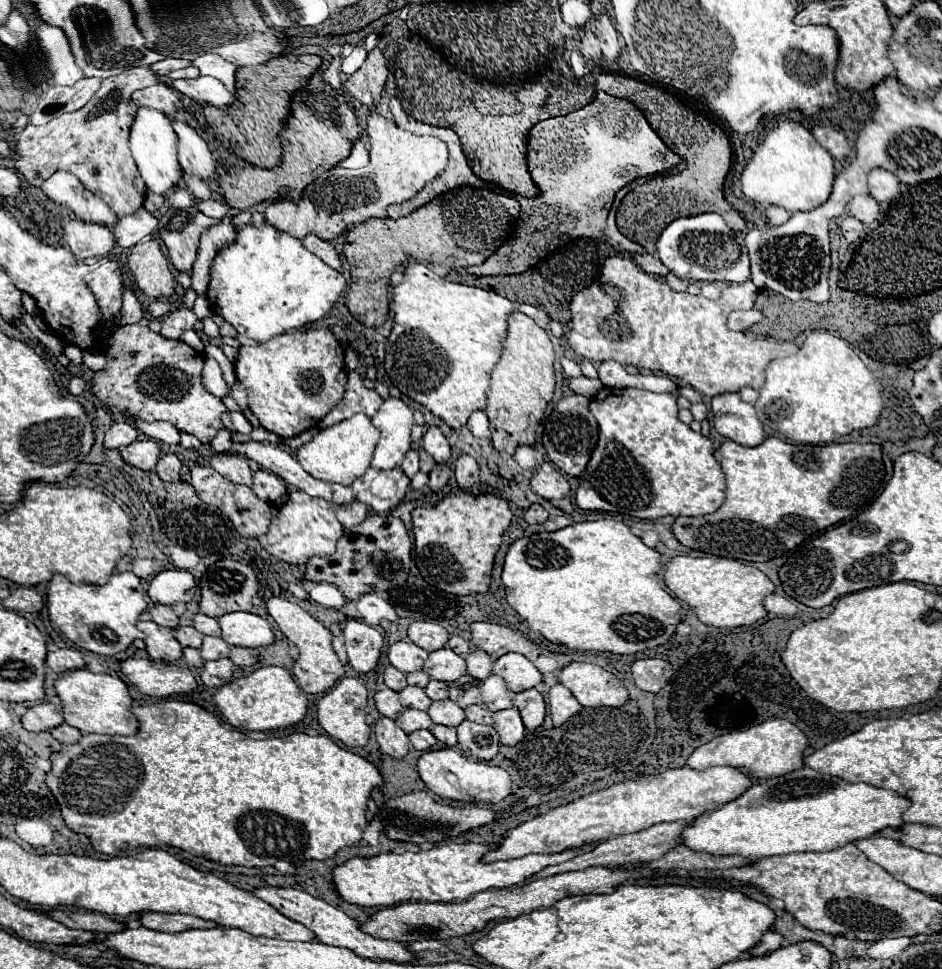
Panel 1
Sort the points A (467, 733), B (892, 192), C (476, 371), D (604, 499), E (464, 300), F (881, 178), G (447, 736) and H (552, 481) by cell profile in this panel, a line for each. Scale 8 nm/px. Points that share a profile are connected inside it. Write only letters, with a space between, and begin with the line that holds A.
A
B F
C E
D
G
H

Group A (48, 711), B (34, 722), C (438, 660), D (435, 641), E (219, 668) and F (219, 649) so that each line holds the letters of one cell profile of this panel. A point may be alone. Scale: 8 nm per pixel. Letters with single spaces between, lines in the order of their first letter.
A B
C
D
E
F

